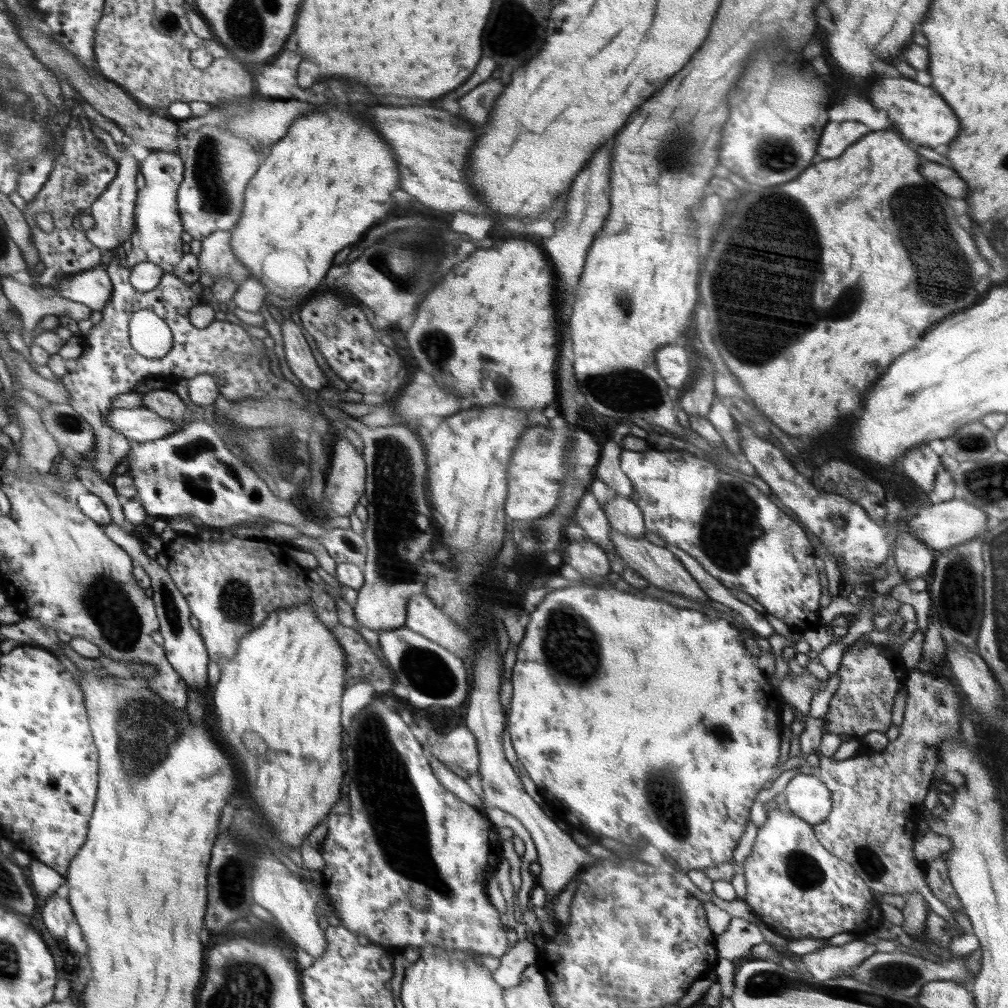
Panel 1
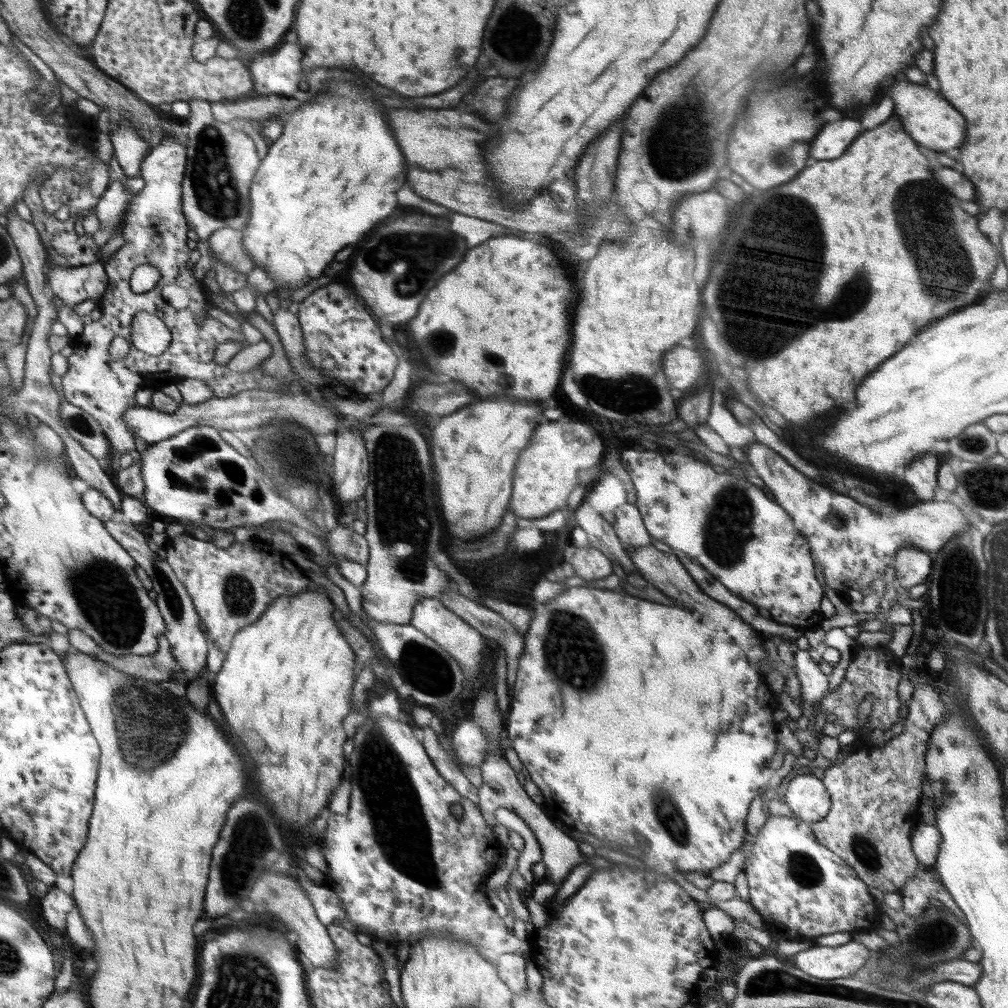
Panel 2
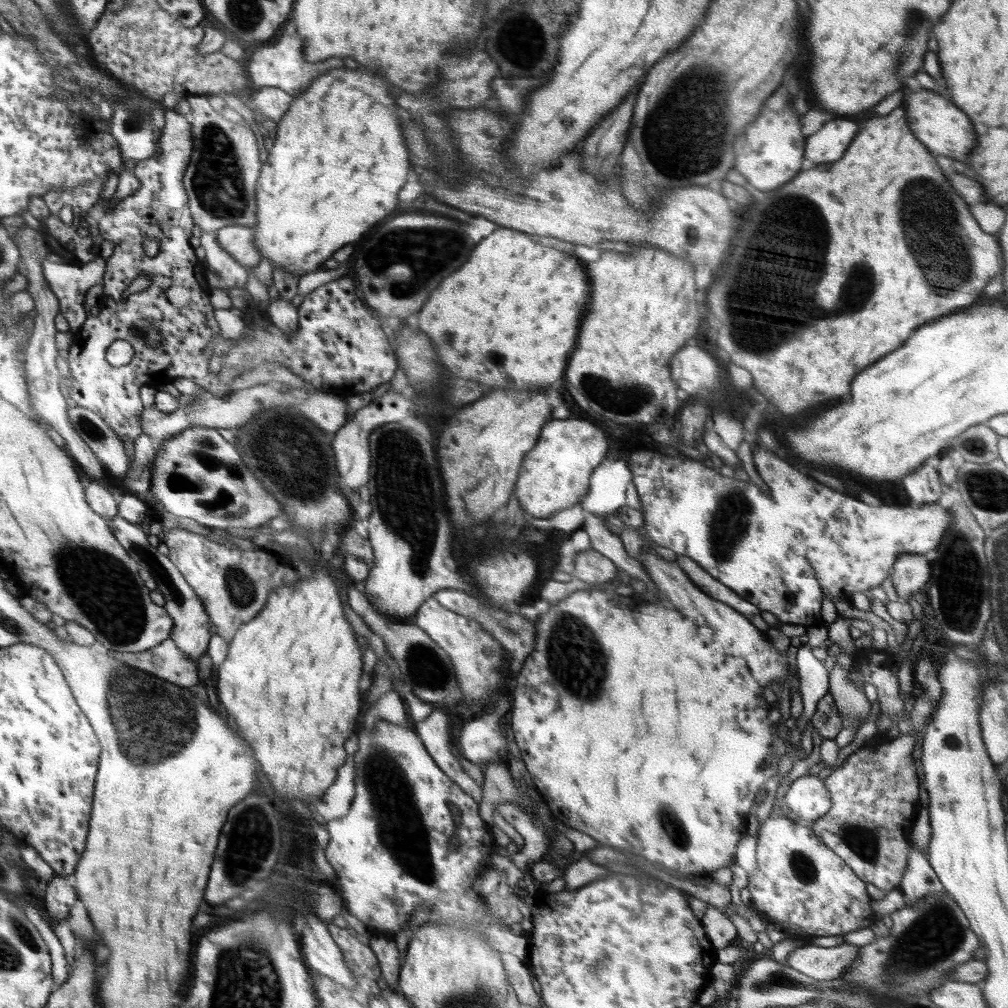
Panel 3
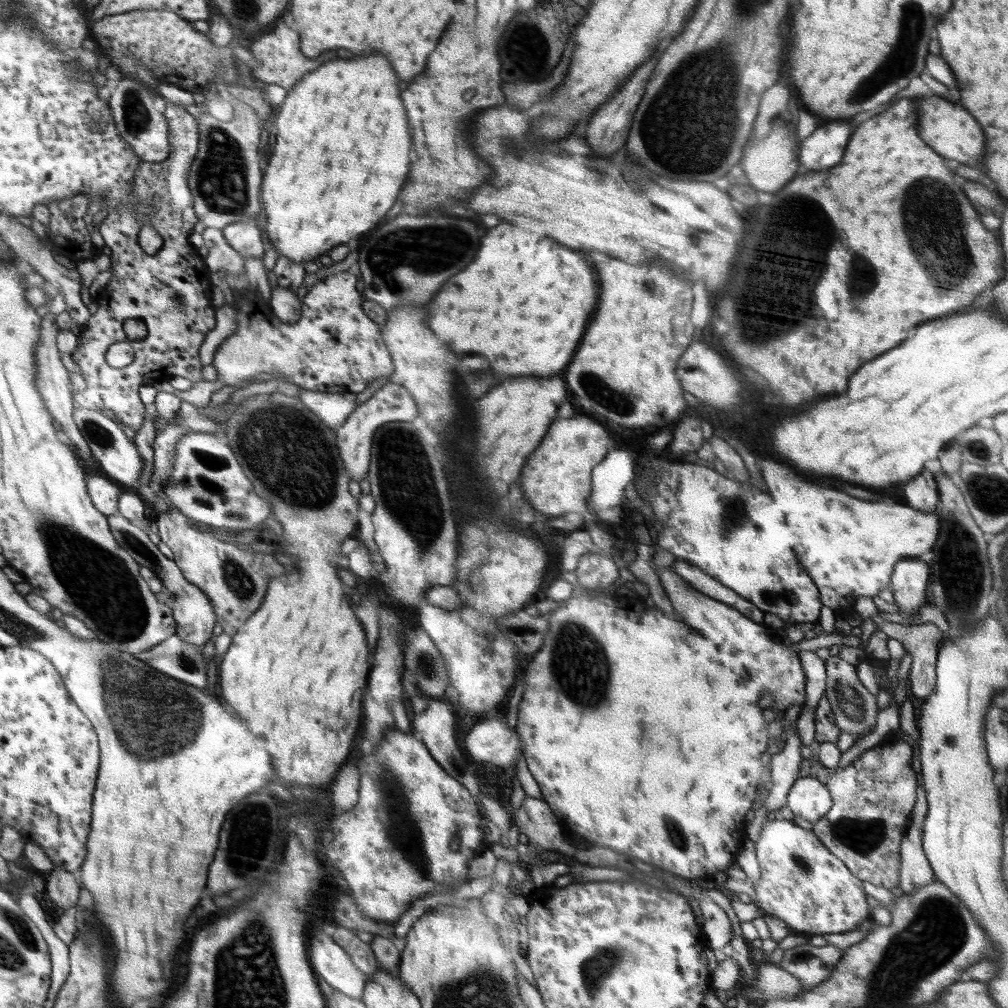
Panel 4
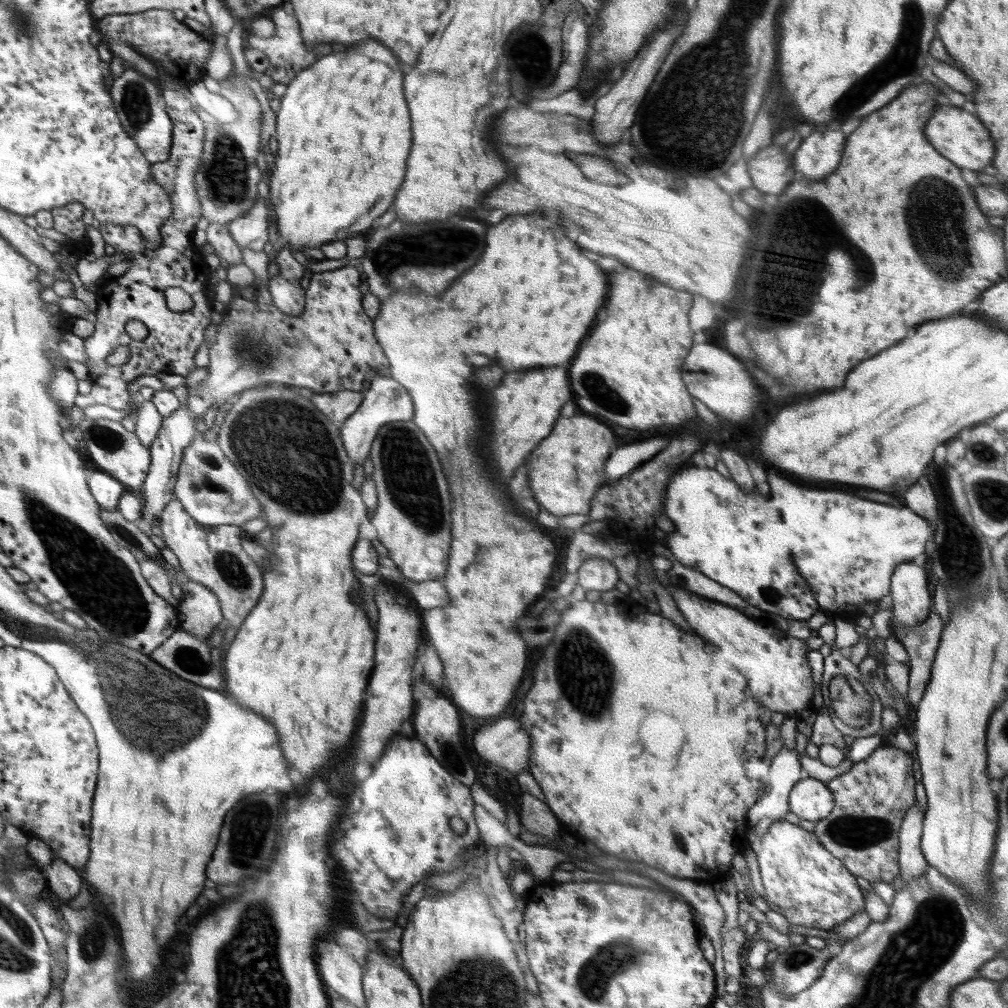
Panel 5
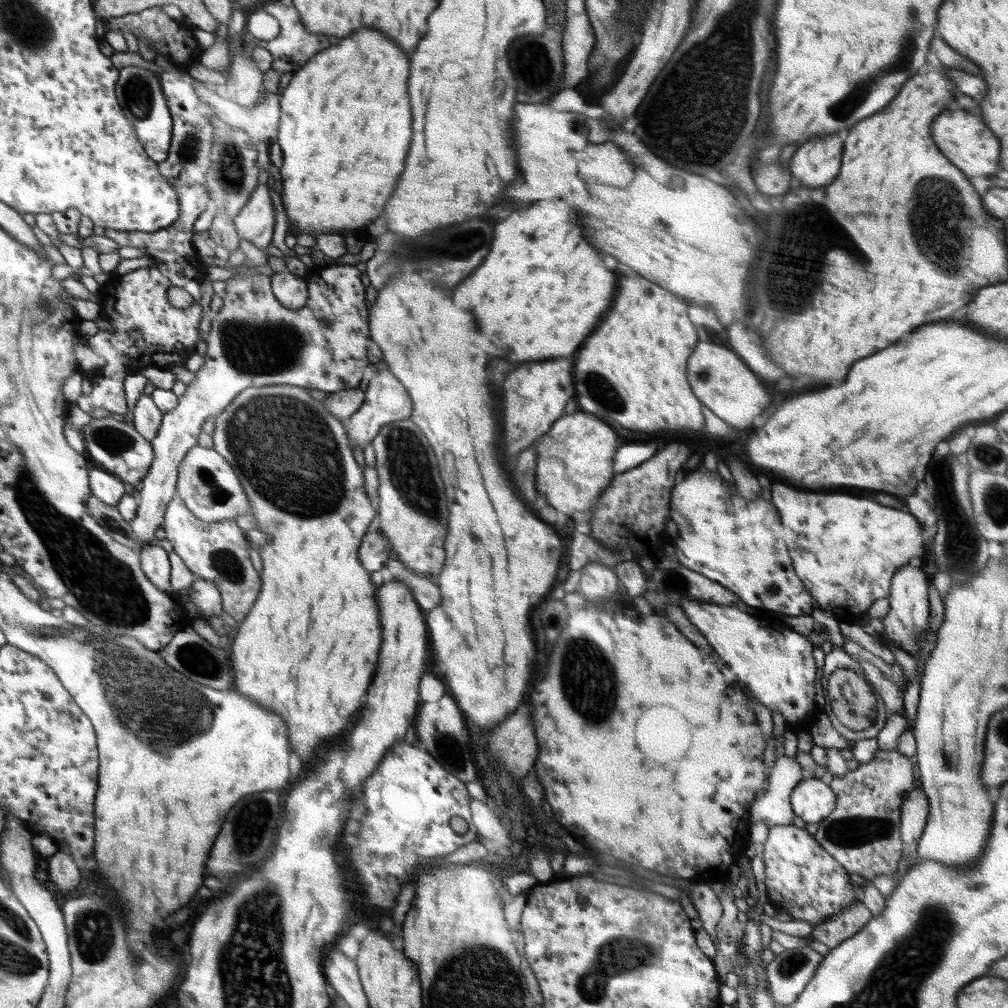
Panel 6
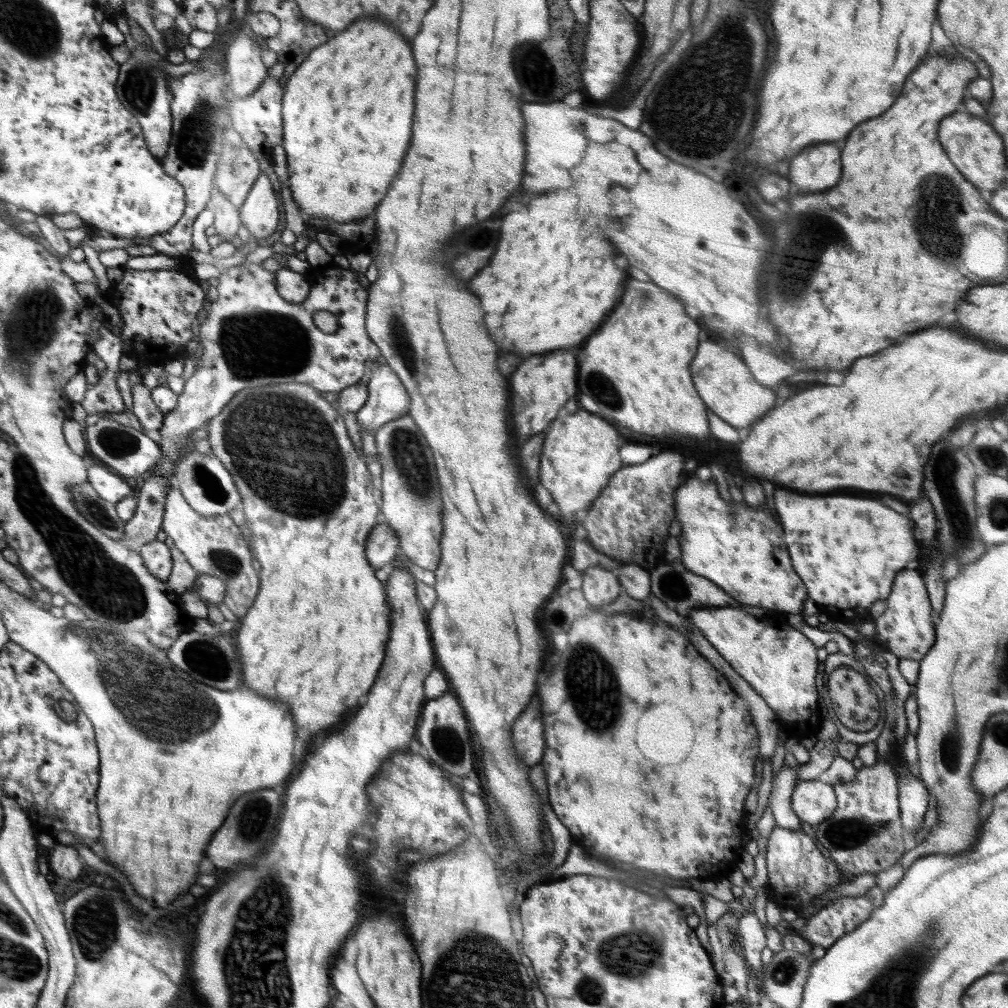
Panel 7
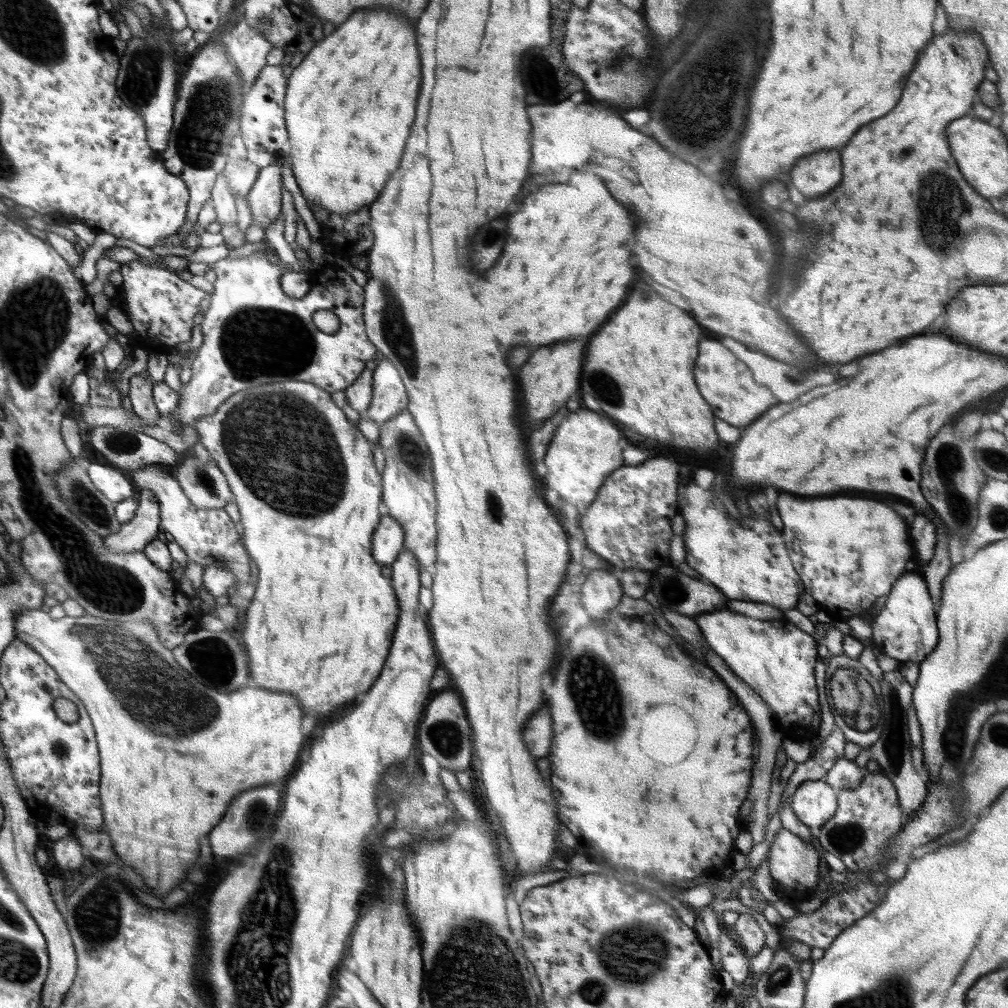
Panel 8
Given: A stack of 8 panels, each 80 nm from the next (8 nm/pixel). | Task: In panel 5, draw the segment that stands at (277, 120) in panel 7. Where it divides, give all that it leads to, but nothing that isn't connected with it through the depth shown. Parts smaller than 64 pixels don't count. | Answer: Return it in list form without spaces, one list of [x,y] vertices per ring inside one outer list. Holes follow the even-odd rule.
[[[198,80],[191,82],[188,88],[192,94],[191,100],[194,105],[206,110],[208,114],[218,120],[220,125],[238,121],[238,111],[234,109],[233,104],[226,98],[226,92],[221,94],[212,93]]]

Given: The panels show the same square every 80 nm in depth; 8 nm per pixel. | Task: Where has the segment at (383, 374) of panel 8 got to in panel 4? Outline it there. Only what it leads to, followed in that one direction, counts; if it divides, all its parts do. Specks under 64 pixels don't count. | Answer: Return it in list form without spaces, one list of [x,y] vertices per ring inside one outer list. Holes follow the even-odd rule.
[[[387,379],[378,382],[378,390],[374,395],[368,401],[358,405],[346,422],[335,430],[337,446],[350,481],[360,483],[366,477],[366,473],[369,473],[372,437],[378,428],[386,423],[411,422],[417,416],[419,416],[418,405],[406,388]]]

